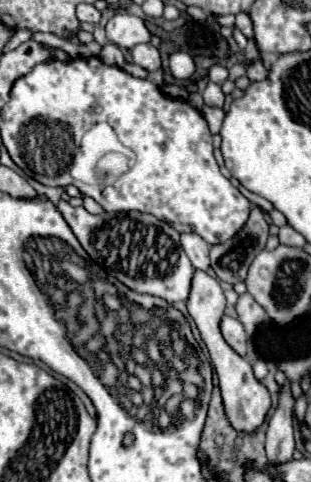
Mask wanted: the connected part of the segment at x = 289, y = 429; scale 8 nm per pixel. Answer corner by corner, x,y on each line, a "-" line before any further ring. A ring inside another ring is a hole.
289,380
281,386
279,392
279,404
269,418
269,428
267,428
267,458
271,462
285,462
293,458
295,452
295,398
291,396

